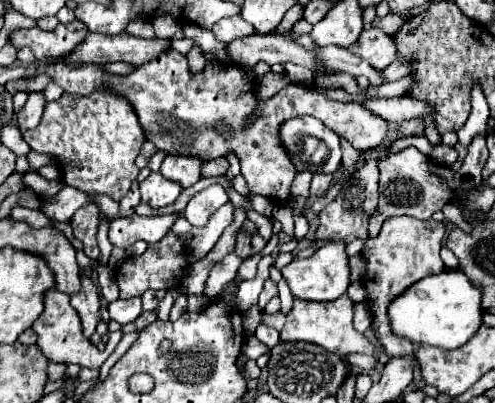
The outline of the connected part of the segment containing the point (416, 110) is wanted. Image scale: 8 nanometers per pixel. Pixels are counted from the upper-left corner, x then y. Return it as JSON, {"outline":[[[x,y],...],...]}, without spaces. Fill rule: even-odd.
{"outline":[[[399,96],[399,98],[373,98],[369,100],[369,110],[375,114],[383,116],[389,122],[403,122],[403,120],[413,120],[413,118],[423,118],[425,124],[425,138],[431,144],[441,142],[441,134],[437,132],[433,124],[433,106],[427,102],[421,102],[413,96]]]}

